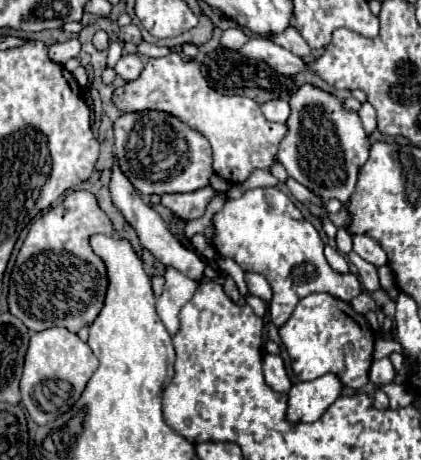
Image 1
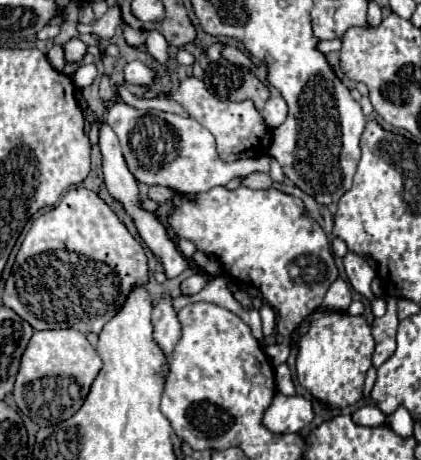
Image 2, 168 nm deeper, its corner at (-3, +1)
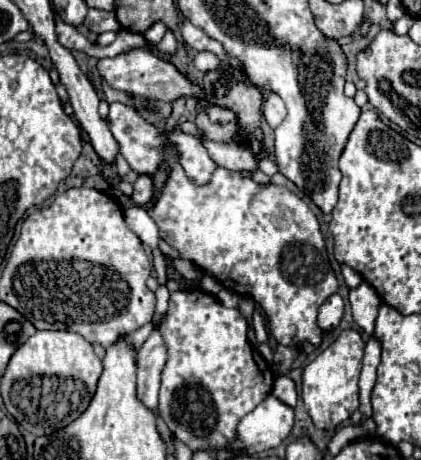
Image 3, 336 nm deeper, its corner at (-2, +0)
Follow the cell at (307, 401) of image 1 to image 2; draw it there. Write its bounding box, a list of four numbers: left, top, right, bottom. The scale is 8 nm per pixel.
[261,393,313,435]

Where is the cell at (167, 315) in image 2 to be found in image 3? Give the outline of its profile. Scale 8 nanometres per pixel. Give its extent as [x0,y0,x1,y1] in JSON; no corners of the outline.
[136,328,166,412]

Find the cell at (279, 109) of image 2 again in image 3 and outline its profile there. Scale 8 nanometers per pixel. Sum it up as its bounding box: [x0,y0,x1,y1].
[262,92,286,128]

